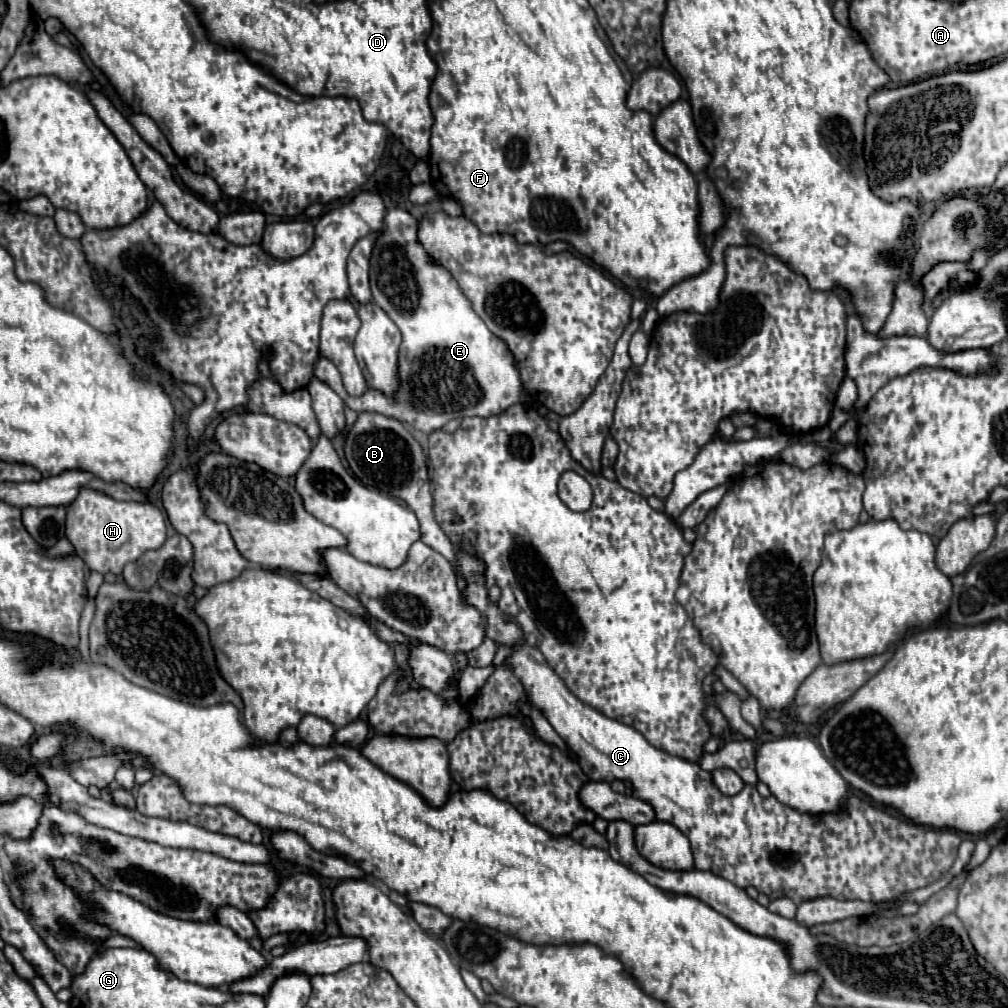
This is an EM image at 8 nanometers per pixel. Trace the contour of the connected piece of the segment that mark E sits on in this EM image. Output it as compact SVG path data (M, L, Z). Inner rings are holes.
M401 207L387 209L371 255L373 303L395 321L403 335L399 349L399 389L393 395L369 389L361 397L345 393L341 397L357 413L369 411L395 417L429 435L443 429L449 419L497 415L509 405L521 403L525 389L505 341L493 337L453 275L435 263L419 243L417 231L419 221L409 211Z

